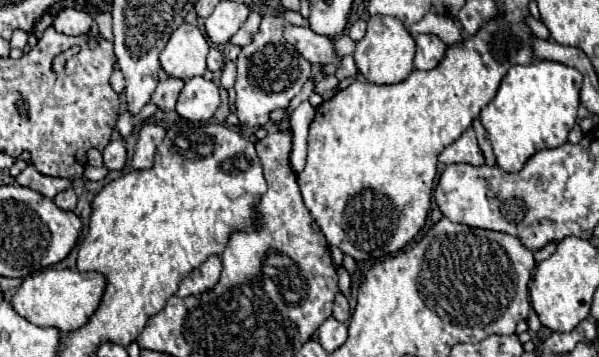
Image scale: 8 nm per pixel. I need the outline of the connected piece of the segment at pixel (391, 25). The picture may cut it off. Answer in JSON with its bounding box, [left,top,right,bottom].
[355,16,415,84]

